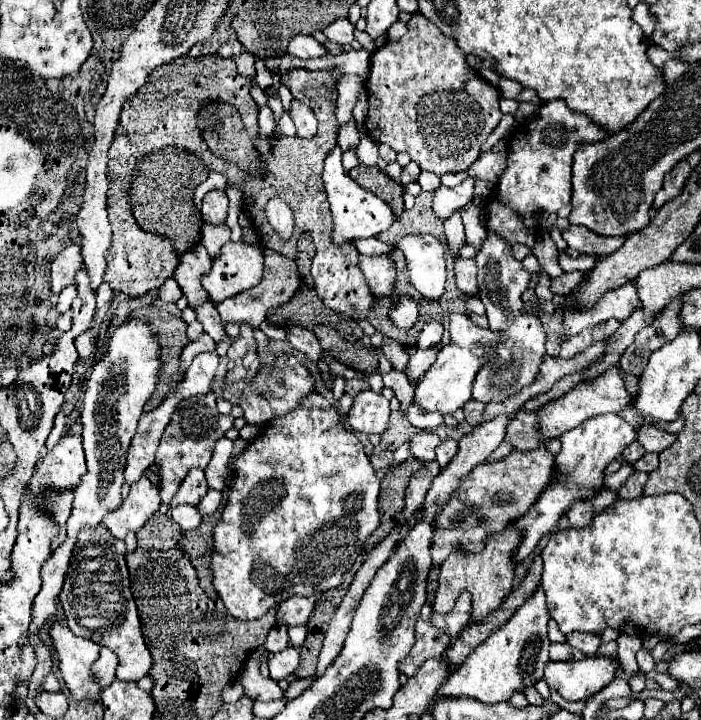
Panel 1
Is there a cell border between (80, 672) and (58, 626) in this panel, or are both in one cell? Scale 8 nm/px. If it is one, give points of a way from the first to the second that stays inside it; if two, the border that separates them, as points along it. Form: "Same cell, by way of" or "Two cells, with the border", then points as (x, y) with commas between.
Same cell, by way of (68, 650)

